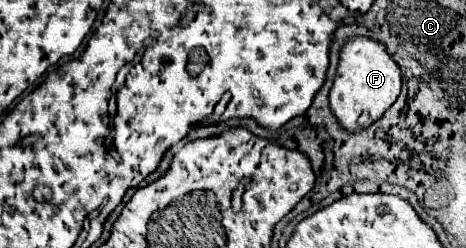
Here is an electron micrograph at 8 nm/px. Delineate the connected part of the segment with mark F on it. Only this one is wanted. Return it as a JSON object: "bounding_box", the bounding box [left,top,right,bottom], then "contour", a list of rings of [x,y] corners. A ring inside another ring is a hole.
{"bounding_box":[330,37,400,133],"contour":[[[356,37],[348,45],[344,45],[340,53],[340,65],[330,91],[330,109],[346,133],[364,131],[374,121],[384,117],[388,107],[392,107],[392,103],[400,95],[400,85],[400,69],[392,61],[392,57],[388,57],[384,45]]]}

